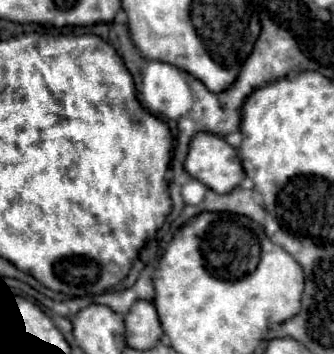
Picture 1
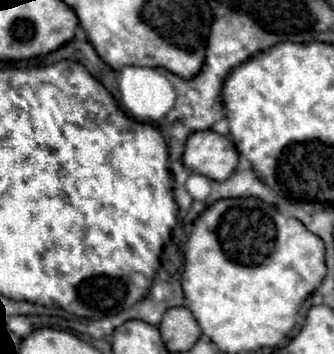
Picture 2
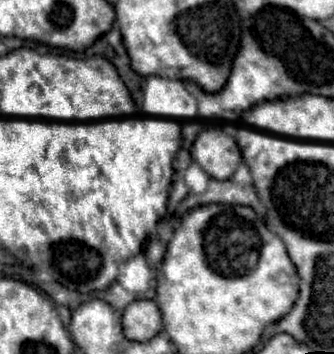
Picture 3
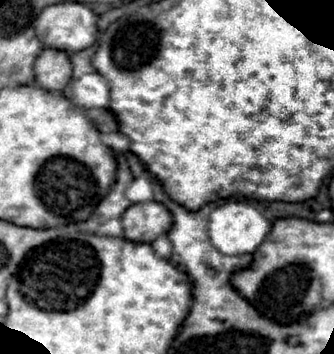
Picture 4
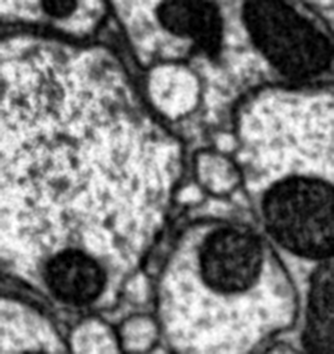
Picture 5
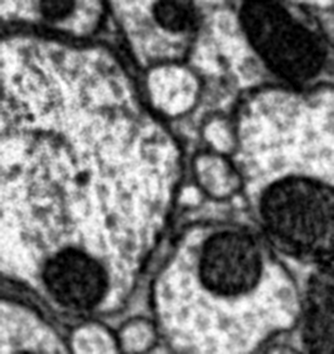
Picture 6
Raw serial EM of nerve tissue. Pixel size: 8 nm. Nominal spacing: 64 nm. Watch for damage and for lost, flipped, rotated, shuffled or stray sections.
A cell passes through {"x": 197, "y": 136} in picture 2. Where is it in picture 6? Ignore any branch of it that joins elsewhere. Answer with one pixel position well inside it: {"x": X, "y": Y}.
{"x": 214, "y": 174}

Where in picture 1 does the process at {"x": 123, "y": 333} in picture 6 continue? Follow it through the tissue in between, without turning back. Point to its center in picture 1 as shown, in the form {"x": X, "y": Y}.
{"x": 143, "y": 328}

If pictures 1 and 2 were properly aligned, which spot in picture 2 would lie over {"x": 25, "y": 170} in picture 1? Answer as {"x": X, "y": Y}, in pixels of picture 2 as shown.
{"x": 28, "y": 205}

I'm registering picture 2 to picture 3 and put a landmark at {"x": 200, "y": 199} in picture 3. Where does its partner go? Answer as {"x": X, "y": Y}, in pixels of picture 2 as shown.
{"x": 207, "y": 203}

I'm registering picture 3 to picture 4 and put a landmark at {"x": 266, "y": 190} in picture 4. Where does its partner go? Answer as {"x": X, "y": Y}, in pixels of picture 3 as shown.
{"x": 123, "y": 102}

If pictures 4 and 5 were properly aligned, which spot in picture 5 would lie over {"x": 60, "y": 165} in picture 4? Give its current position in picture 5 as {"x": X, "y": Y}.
{"x": 215, "y": 273}

